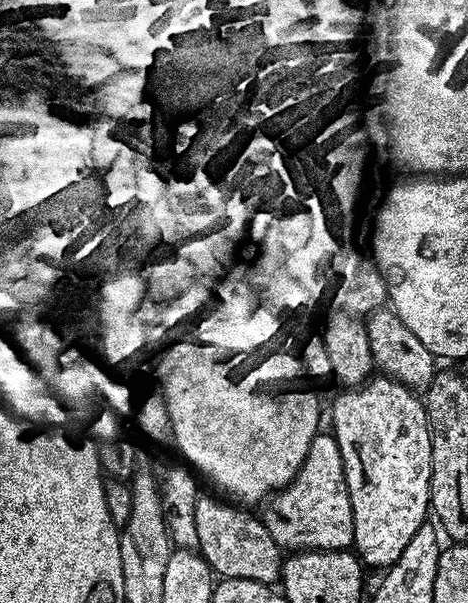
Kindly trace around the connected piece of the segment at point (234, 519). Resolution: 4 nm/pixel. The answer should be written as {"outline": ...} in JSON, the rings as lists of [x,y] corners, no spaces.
{"outline":[[[199,494],[194,503],[194,512],[197,550],[211,571],[223,579],[255,579],[267,585],[277,584],[282,578],[284,551],[276,541],[272,541],[272,533],[268,533],[261,518],[257,514],[249,515],[246,512],[249,510],[233,502],[210,495]]]}

